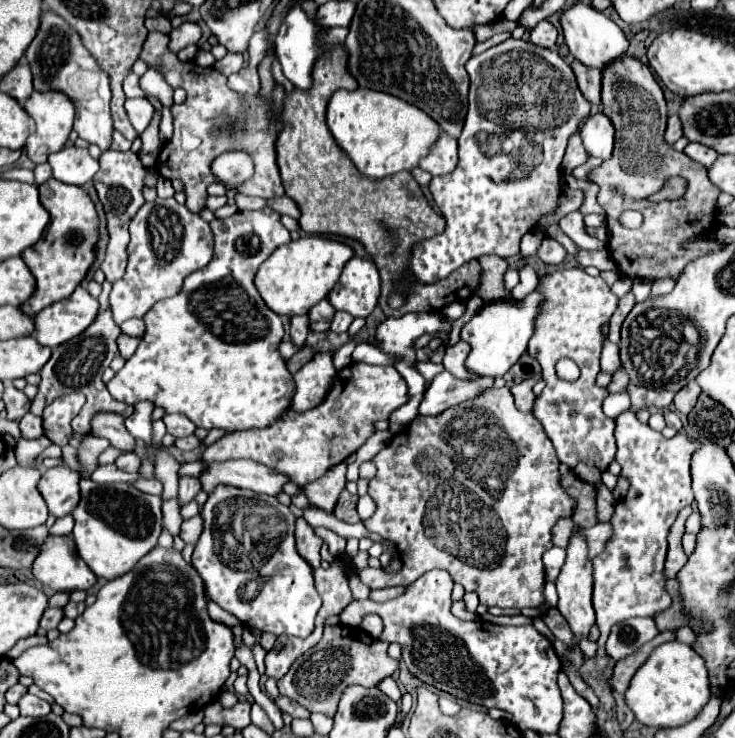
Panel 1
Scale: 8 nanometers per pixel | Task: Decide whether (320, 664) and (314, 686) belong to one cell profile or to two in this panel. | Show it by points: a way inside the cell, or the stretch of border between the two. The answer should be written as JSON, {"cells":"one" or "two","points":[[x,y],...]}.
{"cells":"one","points":[[315,671]]}

